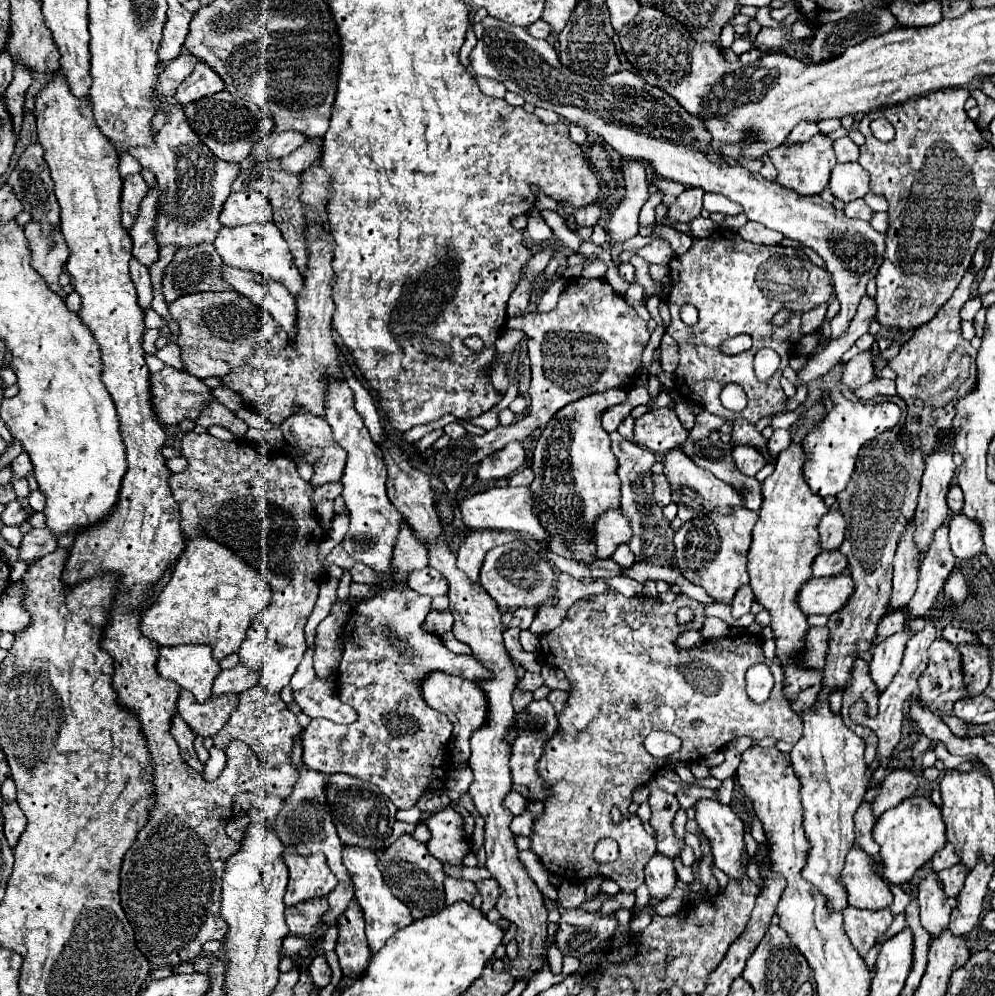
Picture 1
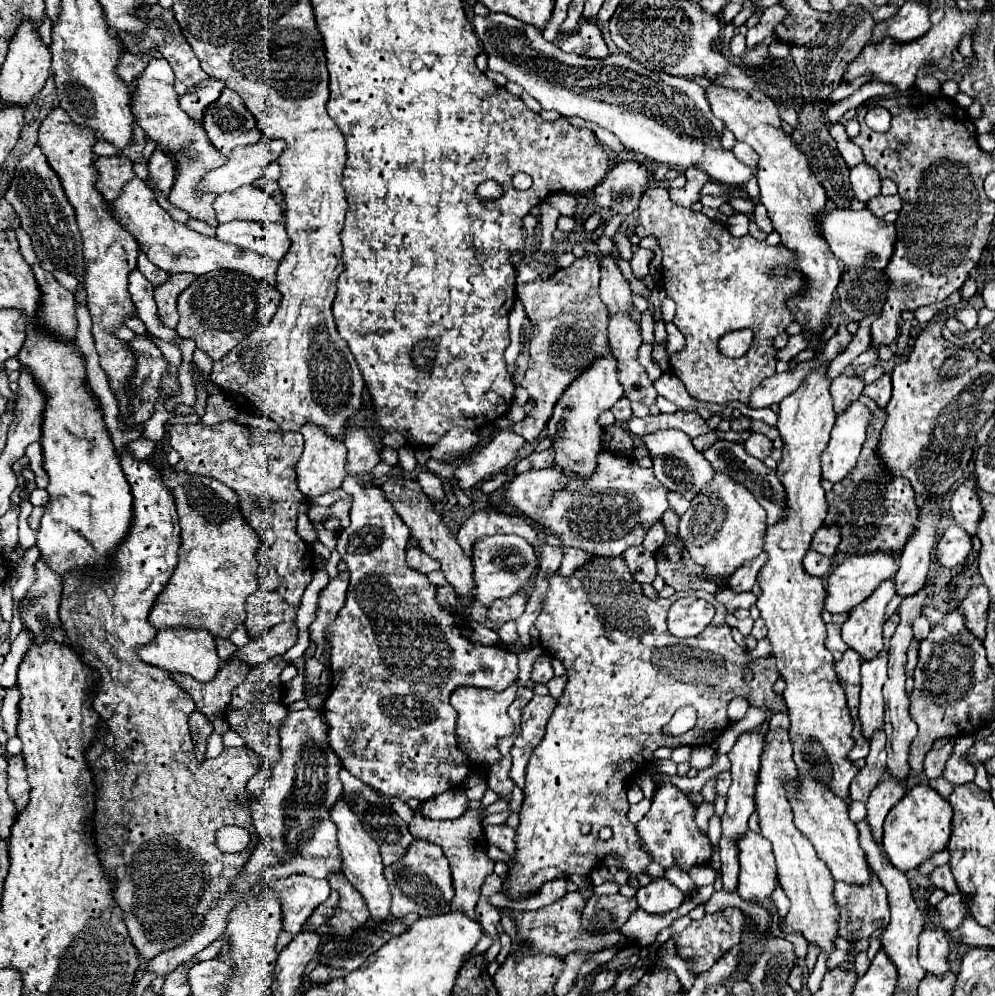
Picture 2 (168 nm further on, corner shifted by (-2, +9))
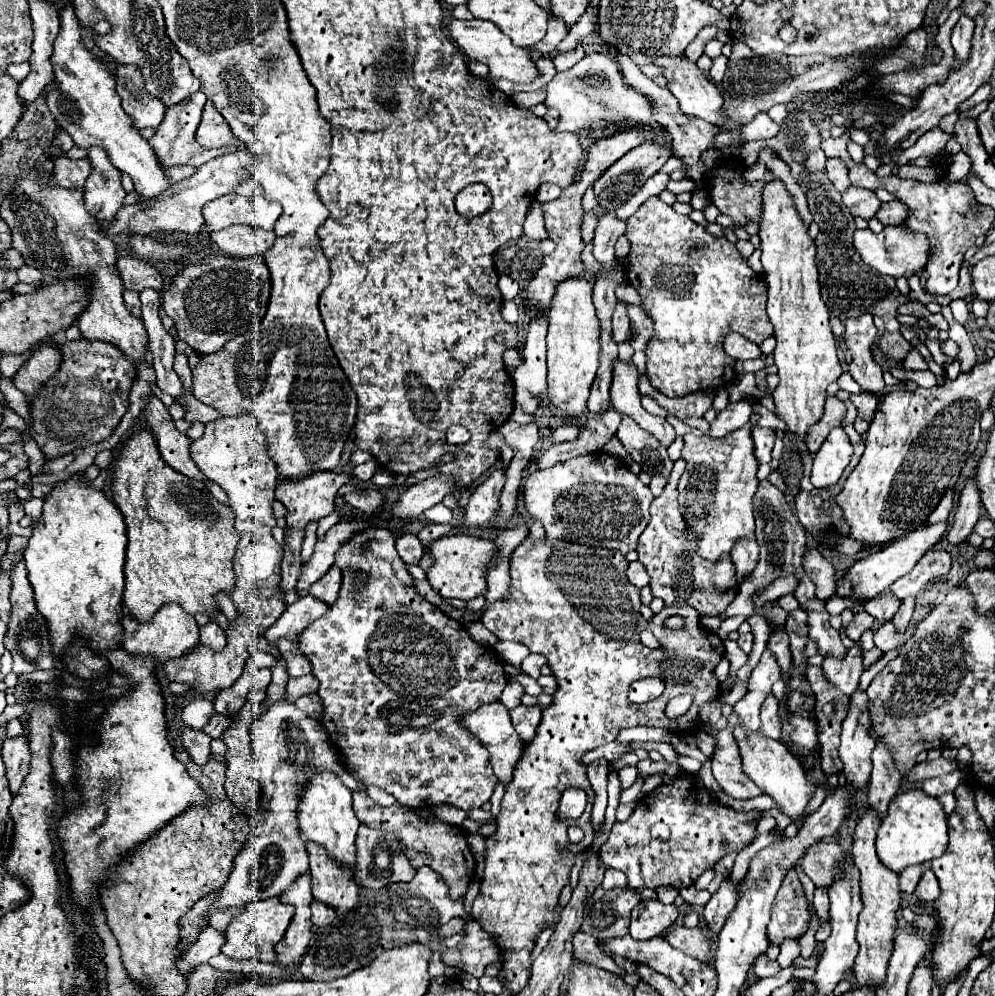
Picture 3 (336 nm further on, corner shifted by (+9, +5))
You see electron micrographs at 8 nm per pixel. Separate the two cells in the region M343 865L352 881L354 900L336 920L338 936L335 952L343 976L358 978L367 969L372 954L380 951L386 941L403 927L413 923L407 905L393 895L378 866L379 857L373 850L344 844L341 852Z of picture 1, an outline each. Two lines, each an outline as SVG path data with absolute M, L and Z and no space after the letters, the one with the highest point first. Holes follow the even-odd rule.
M344 844L341 852L343 865L352 881L354 900L359 903L364 914L364 930L372 954L380 951L386 941L403 927L413 923L407 905L393 895L378 866L379 857L373 850Z
M356 900L336 920L338 936L335 952L343 976L358 978L367 969L372 952L364 930L364 914Z

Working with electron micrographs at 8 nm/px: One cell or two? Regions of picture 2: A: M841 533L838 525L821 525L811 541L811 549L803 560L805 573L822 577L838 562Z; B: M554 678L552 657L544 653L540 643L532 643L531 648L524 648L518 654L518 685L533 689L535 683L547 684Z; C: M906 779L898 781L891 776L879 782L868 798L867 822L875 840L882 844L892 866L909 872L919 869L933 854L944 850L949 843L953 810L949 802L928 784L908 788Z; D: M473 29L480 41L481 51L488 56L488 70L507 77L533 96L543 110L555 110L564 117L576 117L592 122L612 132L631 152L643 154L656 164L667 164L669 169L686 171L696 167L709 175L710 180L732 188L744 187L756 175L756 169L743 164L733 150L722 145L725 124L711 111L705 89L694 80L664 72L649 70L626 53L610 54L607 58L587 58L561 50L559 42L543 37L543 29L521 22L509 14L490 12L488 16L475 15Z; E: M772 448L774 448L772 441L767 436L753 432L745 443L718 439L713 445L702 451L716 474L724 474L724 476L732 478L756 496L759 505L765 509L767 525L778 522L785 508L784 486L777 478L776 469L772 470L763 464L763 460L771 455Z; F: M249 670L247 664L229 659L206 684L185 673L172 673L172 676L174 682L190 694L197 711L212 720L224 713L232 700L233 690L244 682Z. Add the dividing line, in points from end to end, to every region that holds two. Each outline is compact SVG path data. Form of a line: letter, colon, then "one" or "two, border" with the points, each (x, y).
A: two, border (811, 549), (815, 549), (825, 556), (836, 556)
B: two, border (544, 653), (532, 664), (530, 679), (534, 683)
C: two, border (908, 788), (884, 817), (882, 843)
D: one
E: two, border (742, 443), (742, 446), (748, 453), (762, 461)
F: one

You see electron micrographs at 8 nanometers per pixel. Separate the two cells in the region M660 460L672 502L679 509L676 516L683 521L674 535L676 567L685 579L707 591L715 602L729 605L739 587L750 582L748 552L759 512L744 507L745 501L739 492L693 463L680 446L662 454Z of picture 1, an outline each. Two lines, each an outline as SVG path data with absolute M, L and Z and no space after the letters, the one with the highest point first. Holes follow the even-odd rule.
M680 446L673 447L670 451L660 456L663 463L663 475L667 477L670 486L672 502L678 507L677 517L681 521L691 521L692 519L704 516L710 511L717 510L718 513L727 514L734 506L744 506L745 501L739 492L734 491L731 485L727 485L721 479L712 475L707 469L702 469L684 454Z
M734 506L727 514L713 510L704 516L683 522L681 529L674 535L676 567L680 574L707 591L715 602L731 604L739 587L750 582L747 571L748 552L752 531L758 519L759 512L744 506Z

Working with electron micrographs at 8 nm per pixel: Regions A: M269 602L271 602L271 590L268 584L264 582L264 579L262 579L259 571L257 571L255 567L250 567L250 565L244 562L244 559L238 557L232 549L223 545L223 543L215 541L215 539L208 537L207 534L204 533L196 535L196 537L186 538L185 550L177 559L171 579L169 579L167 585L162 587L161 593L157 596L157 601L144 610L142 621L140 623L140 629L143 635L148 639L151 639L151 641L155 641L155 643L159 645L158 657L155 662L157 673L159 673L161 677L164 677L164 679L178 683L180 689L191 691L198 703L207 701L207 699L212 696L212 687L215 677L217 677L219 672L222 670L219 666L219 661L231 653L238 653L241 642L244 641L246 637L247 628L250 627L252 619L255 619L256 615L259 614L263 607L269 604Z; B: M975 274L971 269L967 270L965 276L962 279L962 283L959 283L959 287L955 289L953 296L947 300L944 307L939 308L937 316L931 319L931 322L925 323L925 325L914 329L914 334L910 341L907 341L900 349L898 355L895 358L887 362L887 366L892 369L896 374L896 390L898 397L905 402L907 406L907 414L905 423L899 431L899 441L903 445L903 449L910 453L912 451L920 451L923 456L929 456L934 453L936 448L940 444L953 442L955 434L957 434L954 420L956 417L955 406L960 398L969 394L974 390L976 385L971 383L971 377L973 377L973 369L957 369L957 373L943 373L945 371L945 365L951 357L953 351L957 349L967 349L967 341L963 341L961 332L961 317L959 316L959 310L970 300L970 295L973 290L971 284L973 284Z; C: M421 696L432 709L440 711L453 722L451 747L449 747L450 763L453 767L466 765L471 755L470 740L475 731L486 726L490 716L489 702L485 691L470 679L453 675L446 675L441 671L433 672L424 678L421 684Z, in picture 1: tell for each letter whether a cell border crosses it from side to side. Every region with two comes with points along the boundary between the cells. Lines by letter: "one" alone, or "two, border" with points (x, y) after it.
A: two, border (159, 646), (203, 643), (211, 649), (212, 656), (218, 661)
B: one
C: one

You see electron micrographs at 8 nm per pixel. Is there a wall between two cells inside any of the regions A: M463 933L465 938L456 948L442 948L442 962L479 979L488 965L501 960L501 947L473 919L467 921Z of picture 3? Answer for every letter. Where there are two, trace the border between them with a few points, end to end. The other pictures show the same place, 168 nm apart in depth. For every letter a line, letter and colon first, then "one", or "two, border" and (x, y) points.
A: one

